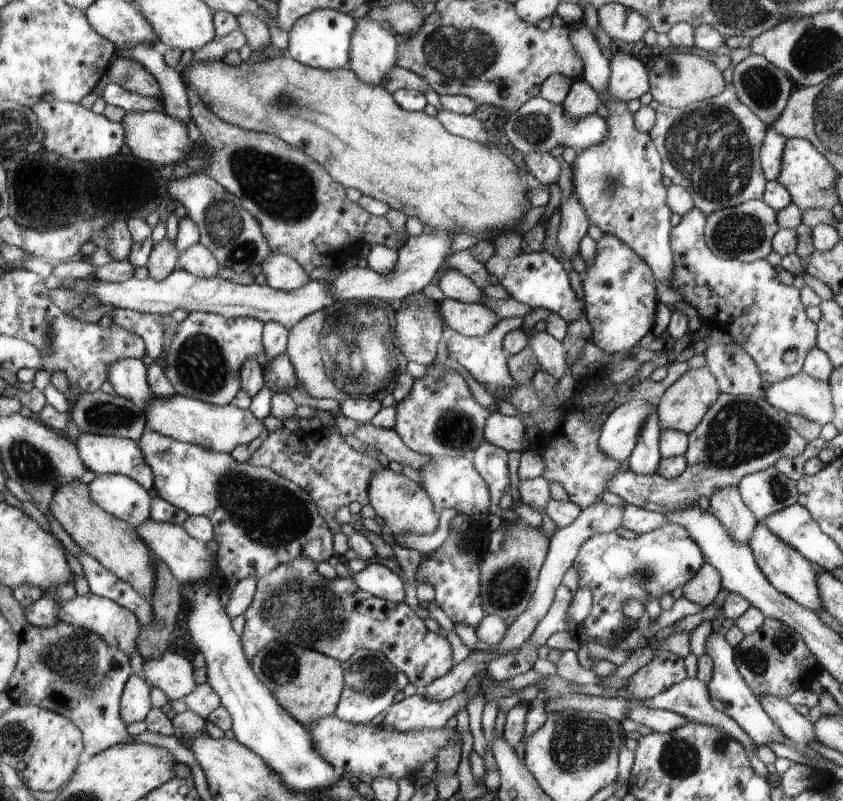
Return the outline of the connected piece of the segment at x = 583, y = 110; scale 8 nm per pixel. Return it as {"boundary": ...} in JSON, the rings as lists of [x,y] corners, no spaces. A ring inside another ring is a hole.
{"boundary":[[[580,78],[571,84],[562,106],[569,117],[578,118],[596,113],[599,104],[599,94],[583,78]]]}

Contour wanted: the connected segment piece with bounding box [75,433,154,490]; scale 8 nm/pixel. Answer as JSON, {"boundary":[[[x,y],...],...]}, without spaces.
{"boundary":[[[81,433],[75,445],[79,459],[96,475],[124,475],[131,477],[145,489],[154,487],[154,470],[146,461],[139,444],[132,439],[99,435],[94,433]]]}

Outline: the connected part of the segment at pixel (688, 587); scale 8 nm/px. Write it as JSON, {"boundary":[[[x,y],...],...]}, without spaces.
{"boundary":[[[708,563],[683,586],[683,596],[696,604],[707,607],[717,598],[717,594],[723,589],[719,572]]]}

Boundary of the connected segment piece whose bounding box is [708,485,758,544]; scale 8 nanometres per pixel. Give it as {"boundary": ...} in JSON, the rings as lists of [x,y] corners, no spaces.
{"boundary":[[[737,485],[718,489],[709,501],[708,511],[724,525],[728,534],[747,544],[758,522],[754,513],[744,504]]]}

